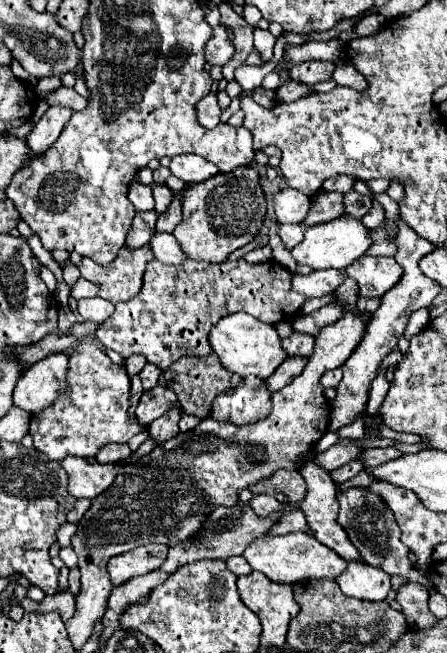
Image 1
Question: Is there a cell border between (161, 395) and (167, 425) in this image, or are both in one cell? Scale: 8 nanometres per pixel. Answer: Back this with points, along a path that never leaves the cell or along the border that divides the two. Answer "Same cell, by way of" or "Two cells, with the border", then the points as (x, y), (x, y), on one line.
Two cells, with the border (148, 427), (154, 420), (157, 420), (160, 416), (163, 416), (166, 412), (169, 412), (169, 409), (181, 409)

